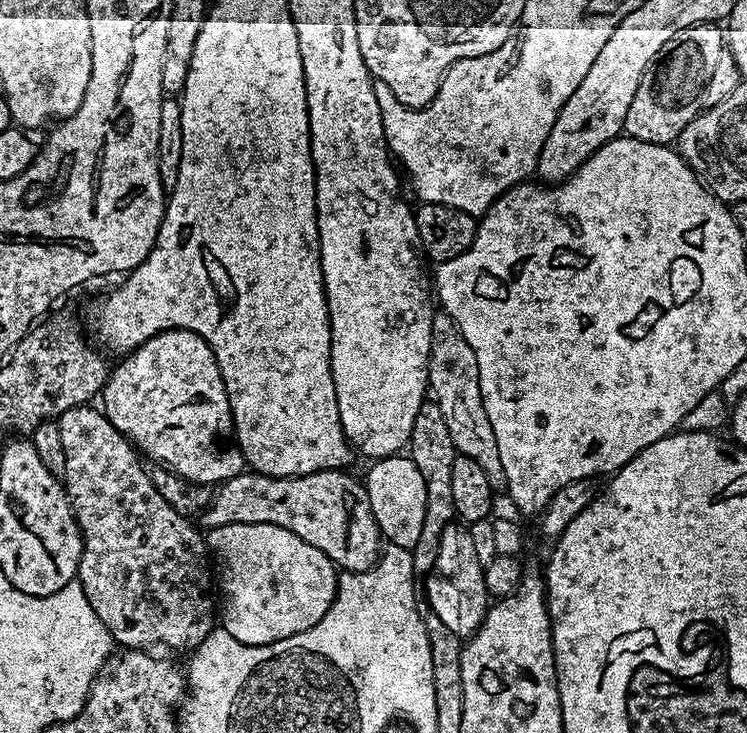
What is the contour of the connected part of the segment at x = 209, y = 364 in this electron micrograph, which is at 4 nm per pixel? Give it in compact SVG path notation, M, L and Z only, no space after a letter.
M166 330L160 332L154 338L150 338L140 348L135 348L133 352L128 353L119 361L120 364L117 368L111 369L108 381L104 383L104 390L102 393L102 411L104 416L110 423L119 430L120 433L128 440L131 440L133 445L145 457L149 456L149 461L162 465L163 468L168 469L169 472L178 474L184 480L189 480L195 484L207 484L209 486L219 486L224 481L234 478L240 472L245 471L246 465L244 462L244 455L240 452L240 449L236 447L233 440L234 425L232 423L232 411L230 410L230 402L228 401L228 395L224 389L224 379L220 373L220 367L216 361L215 354L210 350L208 343L203 340L198 334L194 334L190 330Z

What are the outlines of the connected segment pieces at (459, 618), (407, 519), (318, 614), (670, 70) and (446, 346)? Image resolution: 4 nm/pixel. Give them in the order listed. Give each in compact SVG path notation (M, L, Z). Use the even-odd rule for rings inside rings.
M451 522L442 530L436 567L424 582L422 592L428 597L434 613L456 636L467 638L480 629L490 607L490 597L486 590L484 565L478 562L478 554L463 523Z
M408 454L385 456L371 466L366 487L370 510L380 528L380 535L389 545L410 550L422 531L426 511L426 485L422 475Z
M234 522L230 526L207 529L206 543L218 573L218 592L222 597L218 616L222 627L238 642L250 646L273 644L282 638L310 630L310 626L320 622L336 601L338 569L332 559L322 554L318 546L302 542L298 534L282 530L282 526Z
M699 24L674 34L663 53L642 74L638 94L634 94L630 110L626 110L623 135L665 146L679 141L682 130L701 111L700 95L725 46L723 31L716 24Z
M443 310L437 311L432 317L428 387L445 418L457 453L474 458L474 462L478 462L478 466L486 470L486 478L490 478L490 486L494 490L507 489L502 458L498 458L498 442L494 442L494 430L490 430L490 418L486 418L482 402L482 390L478 382L478 358L474 358L470 342L462 338L462 330L458 330L458 326Z

